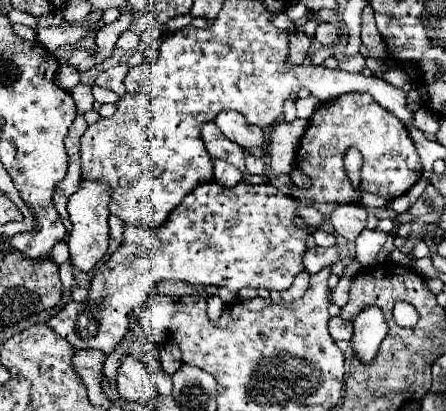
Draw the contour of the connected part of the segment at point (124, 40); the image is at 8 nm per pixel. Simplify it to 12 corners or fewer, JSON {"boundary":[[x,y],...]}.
{"boundary":[[123,32],[117,40],[117,48],[135,50],[139,34]]}

